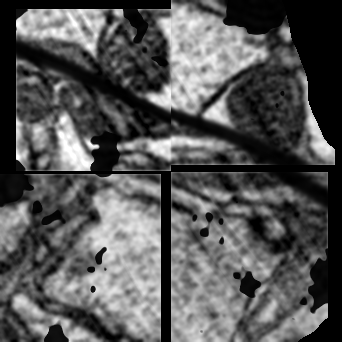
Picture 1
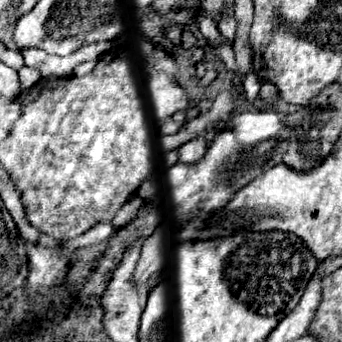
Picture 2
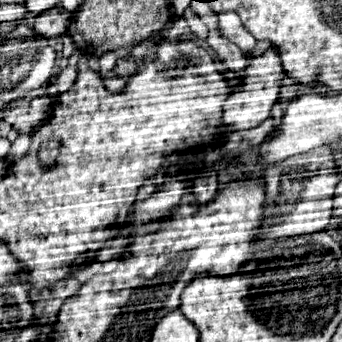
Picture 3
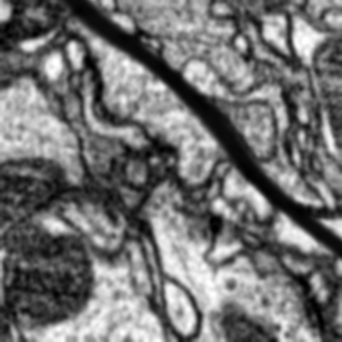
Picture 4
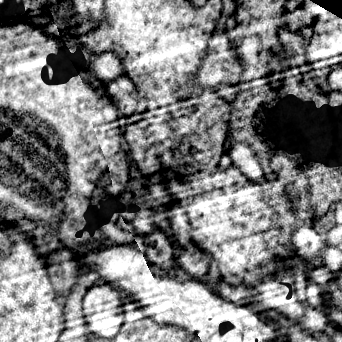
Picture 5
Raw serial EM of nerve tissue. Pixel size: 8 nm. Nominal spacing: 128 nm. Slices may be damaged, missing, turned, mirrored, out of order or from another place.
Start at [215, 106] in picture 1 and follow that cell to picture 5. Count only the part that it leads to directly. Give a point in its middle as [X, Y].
[101, 306]

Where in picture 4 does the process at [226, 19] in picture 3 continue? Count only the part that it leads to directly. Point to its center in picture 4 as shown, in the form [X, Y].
[16, 11]

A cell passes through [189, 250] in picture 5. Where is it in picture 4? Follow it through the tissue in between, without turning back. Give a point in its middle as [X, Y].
[235, 184]

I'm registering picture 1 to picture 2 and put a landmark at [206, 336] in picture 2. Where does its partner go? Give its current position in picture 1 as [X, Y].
[206, 42]

